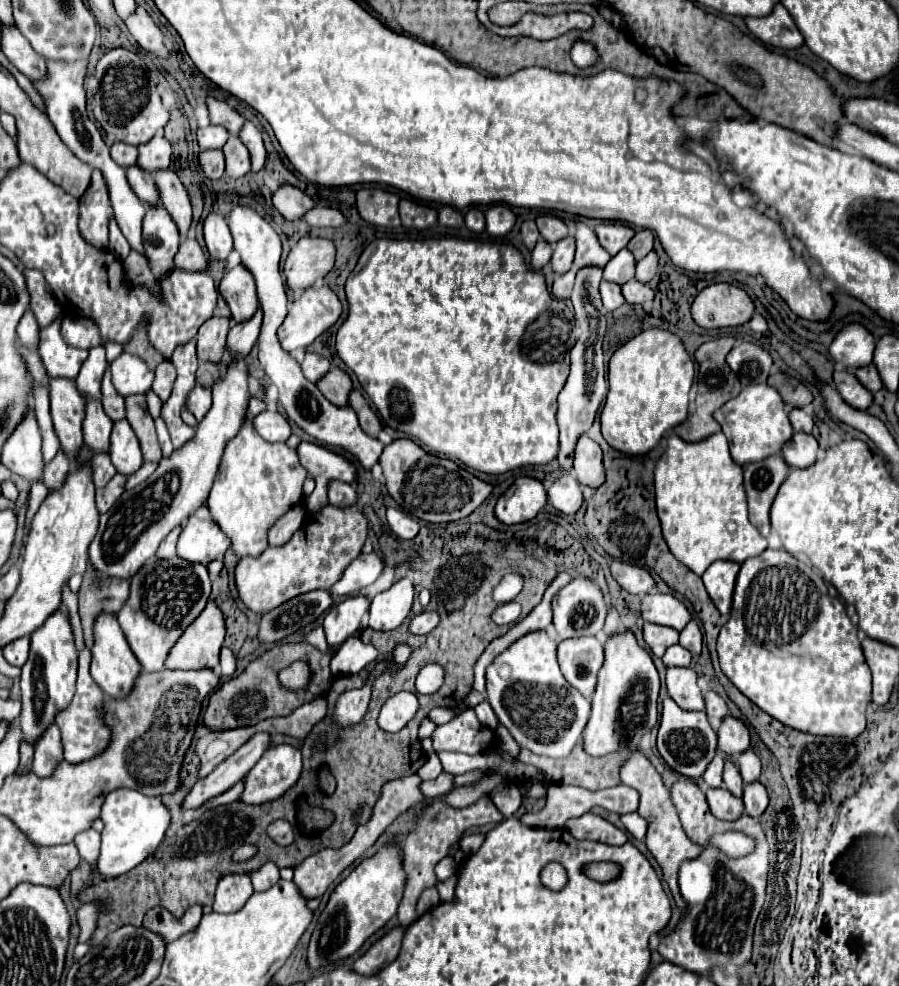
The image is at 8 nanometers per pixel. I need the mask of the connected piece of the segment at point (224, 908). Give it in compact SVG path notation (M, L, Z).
M247 874L241 876L227 876L219 882L217 894L215 894L215 912L237 912L245 906L245 902L251 898L253 886L251 878Z

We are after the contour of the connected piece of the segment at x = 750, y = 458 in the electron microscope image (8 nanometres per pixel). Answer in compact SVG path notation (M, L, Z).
M769 384L745 386L737 398L729 400L715 412L715 420L721 424L723 434L729 440L733 460L741 466L781 452L783 444L793 436L793 428L785 412L785 402Z

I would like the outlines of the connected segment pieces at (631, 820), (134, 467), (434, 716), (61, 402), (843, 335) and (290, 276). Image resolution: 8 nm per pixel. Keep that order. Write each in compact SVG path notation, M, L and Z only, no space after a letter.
M633 812L633 814L623 814L621 822L637 840L645 840L645 834L647 834L645 818L641 818L637 812Z
M125 418L115 420L115 424L113 424L113 432L109 438L109 456L111 456L111 462L117 468L117 472L121 472L125 476L135 474L143 464L137 436Z
M433 708L429 712L429 720L433 720L435 724L445 724L453 718L453 712L449 708Z
M51 378L49 398L51 398L51 418L55 434L61 442L61 448L73 458L83 442L81 422L85 416L85 404L75 386L75 380Z
M847 324L833 340L829 354L835 362L851 368L869 366L873 362L875 338L861 324Z
M311 236L301 238L291 248L291 252L289 252L287 260L285 260L285 266L283 266L287 286L291 290L305 290L305 288L313 286L317 278L323 278L323 276L327 276L331 272L333 262L335 262L335 246L333 246L331 240L327 240L327 238L311 238Z

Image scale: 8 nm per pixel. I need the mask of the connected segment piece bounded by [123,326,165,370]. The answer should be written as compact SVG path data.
M141 326L141 330L135 332L135 336L129 340L129 344L125 344L123 350L127 354L135 354L135 356L143 358L151 370L155 370L165 360L165 358L161 358L161 354L157 354L157 350L153 350L153 346L149 346L149 340L145 338L143 326Z

